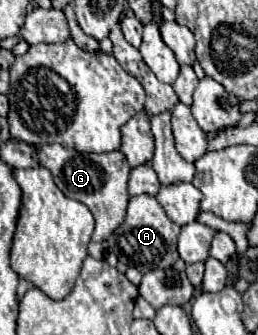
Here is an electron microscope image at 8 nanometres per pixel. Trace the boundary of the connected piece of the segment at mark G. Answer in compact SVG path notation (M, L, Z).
M33 145L33 149L35 149L33 159L51 171L53 181L63 191L63 195L85 203L93 213L95 231L91 239L105 241L125 219L125 211L129 203L127 179L131 167L127 165L127 173L125 173L125 155L121 151L79 153L75 149L65 149L61 145Z

